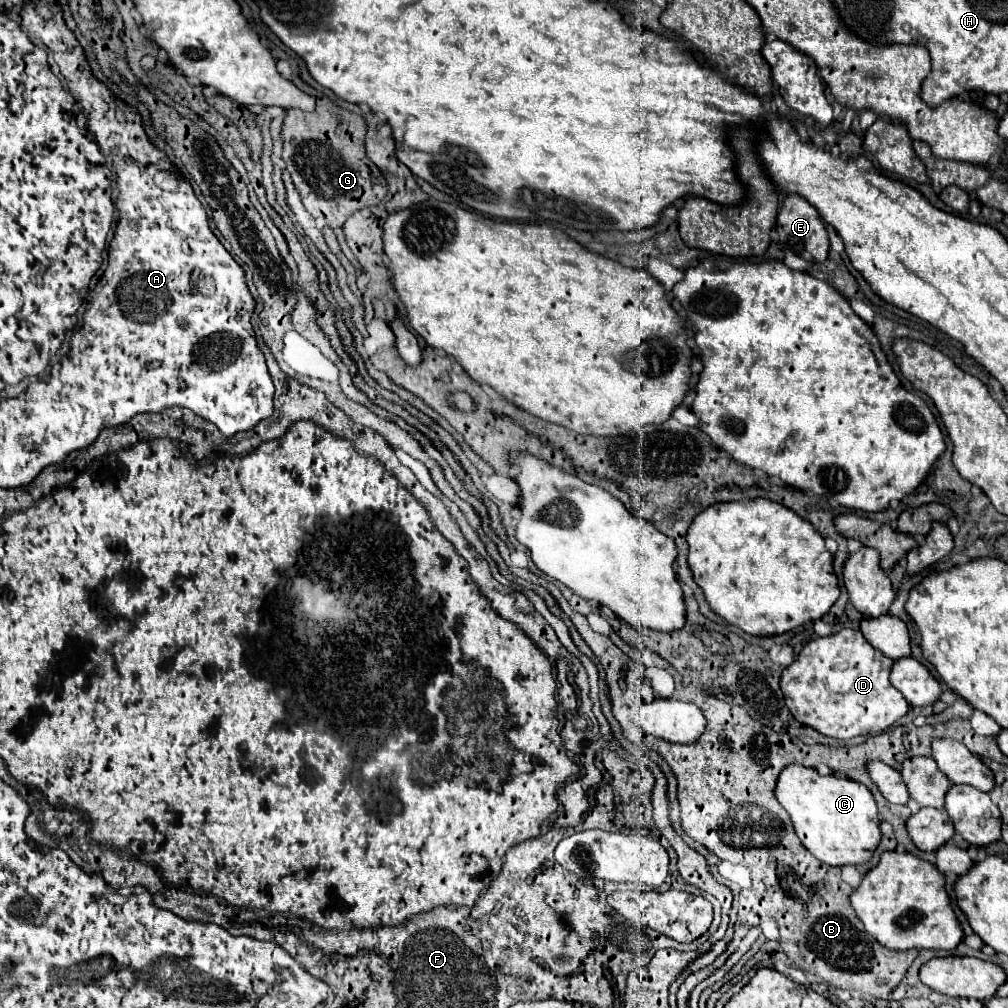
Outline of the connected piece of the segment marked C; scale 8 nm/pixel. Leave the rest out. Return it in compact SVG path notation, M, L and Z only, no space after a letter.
M789 764L777 778L775 798L789 812L801 844L829 866L863 864L871 858L881 840L875 800L861 782L831 774L821 776L813 768Z

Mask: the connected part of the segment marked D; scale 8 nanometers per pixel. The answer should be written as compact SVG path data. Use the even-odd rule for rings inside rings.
M845 628L837 634L815 638L781 674L781 692L793 718L817 732L849 740L863 734L879 734L903 718L909 704L889 682L893 660L869 646L859 630Z

